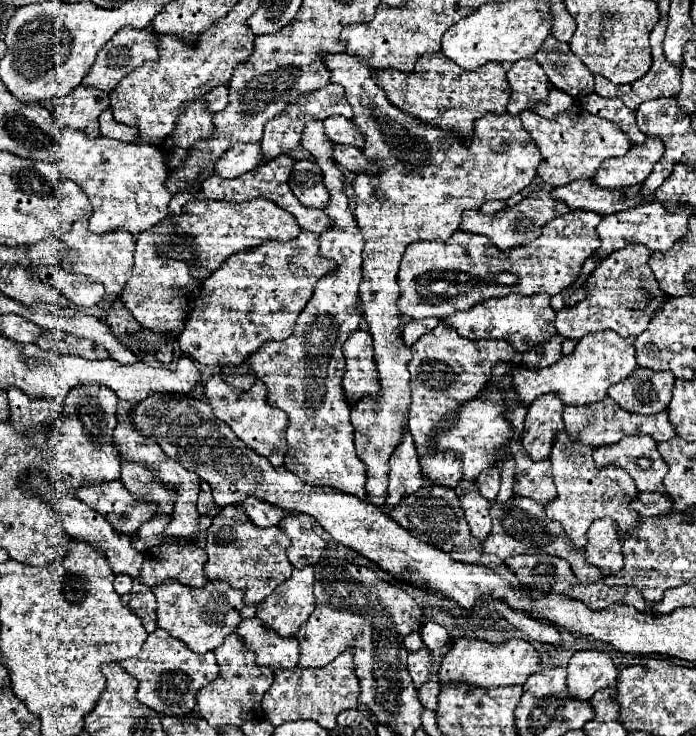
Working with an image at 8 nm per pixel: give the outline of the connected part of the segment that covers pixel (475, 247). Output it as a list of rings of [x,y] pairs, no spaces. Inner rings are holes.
[[[571,211],[549,221],[543,227],[543,235],[533,243],[515,247],[507,253],[499,251],[483,235],[473,235],[465,231],[455,231],[453,237],[446,241],[436,239],[411,243],[401,259],[401,297],[397,301],[397,307],[403,315],[409,315],[413,319],[445,319],[455,311],[471,309],[479,301],[491,297],[505,297],[509,293],[557,295],[579,277],[583,261],[599,249],[601,239],[595,229],[601,219],[603,217],[593,211]],[[505,271],[517,277],[515,285],[489,285],[495,283],[497,273]]]

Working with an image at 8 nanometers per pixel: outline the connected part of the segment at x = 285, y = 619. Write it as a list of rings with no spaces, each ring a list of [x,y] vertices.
[[[315,565],[293,569],[293,575],[281,583],[273,595],[257,605],[257,617],[263,621],[263,625],[277,631],[281,637],[293,637],[297,627],[305,623],[307,615],[311,615],[315,607],[313,581]]]

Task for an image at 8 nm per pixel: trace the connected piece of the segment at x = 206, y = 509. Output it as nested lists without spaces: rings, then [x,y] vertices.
[[[201,481],[199,501],[197,501],[197,509],[199,509],[199,513],[201,513],[201,515],[215,517],[215,515],[221,511],[221,507],[217,507],[217,505],[213,503],[213,497],[211,497],[211,495],[213,495],[213,493],[211,493],[211,487],[209,487],[209,483]]]

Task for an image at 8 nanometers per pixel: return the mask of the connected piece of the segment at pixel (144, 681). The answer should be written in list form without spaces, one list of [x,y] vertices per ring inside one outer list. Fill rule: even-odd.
[[[155,629],[149,633],[141,651],[131,659],[119,661],[119,665],[139,681],[137,701],[161,715],[185,715],[195,711],[199,689],[219,675],[219,665],[213,651],[197,655],[179,639],[173,639],[165,629]]]

